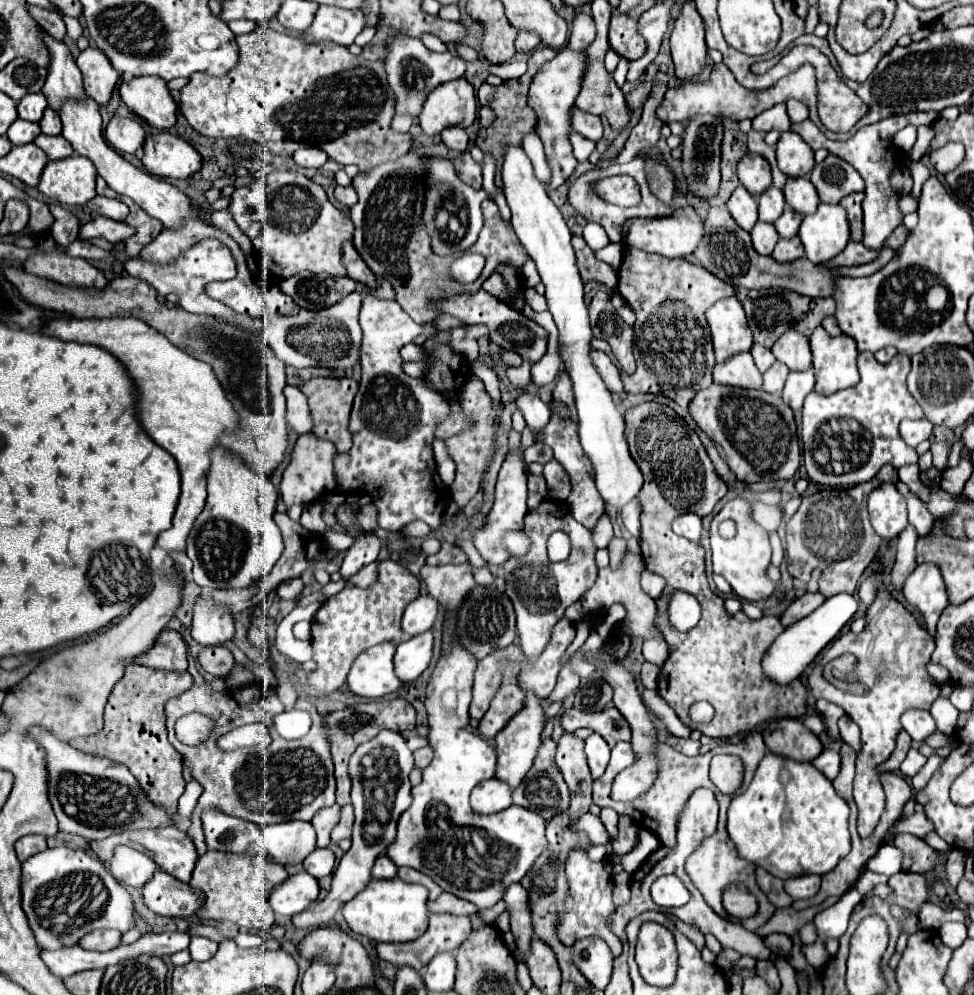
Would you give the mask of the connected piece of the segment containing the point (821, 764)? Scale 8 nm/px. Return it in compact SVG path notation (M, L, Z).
M825 749L825 751L813 761L813 765L815 765L827 779L831 779L831 781L839 775L839 763L841 763L839 753L837 753L837 751L831 751L831 749Z

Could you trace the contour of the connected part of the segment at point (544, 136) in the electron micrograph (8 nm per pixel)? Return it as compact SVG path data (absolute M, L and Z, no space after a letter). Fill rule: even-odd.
M579 13L573 21L573 31L571 31L567 47L561 49L555 59L543 63L543 67L537 71L537 75L533 77L531 87L529 87L529 101L527 103L529 103L529 107L533 107L533 111L539 117L537 135L541 137L541 141L545 145L545 155L547 155L547 161L553 169L549 189L555 189L561 183L565 183L577 167L577 159L571 151L571 141L569 141L569 137L573 133L569 119L571 119L571 107L575 105L575 99L579 95L579 87L583 83L583 71L587 71L585 49L593 43L593 39L595 39L593 19L585 13Z

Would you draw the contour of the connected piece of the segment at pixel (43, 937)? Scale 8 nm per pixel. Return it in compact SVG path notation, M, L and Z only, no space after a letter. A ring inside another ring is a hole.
M55 847L23 863L21 905L39 949L77 945L85 933L95 929L117 929L125 933L133 927L131 903L125 887L113 879L99 859L89 857L83 849Z

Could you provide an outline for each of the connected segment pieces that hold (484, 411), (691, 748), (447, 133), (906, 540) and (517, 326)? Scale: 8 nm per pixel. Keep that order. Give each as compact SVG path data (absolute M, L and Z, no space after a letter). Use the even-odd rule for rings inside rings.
M471 375L467 379L467 385L463 385L463 391L459 391L459 403L465 407L467 413L471 413L475 417L475 427L465 431L463 435L447 439L445 447L447 447L447 453L455 461L455 467L457 467L455 481L453 481L453 499L459 507L463 507L469 499L473 499L479 493L481 483L491 467L491 461L493 461L495 451L497 451L497 437L499 437L499 429L501 429L503 407L493 403L493 399L485 391L485 385L475 375Z
M670 736L665 741L668 745L678 750L682 754L692 757L699 754L701 747L700 741L694 741L691 739L683 739L675 736Z
M447 127L441 133L441 139L453 151L465 151L467 145L469 145L469 135L467 135L467 131L463 127Z
M909 525L903 535L899 535L899 547L897 547L897 561L889 573L891 585L897 593L901 593L905 579L915 569L915 543L917 543L917 531L913 525Z
M479 291L475 295L457 295L457 297L449 297L445 301L439 303L439 309L443 313L449 313L453 317L459 317L465 325L475 325L475 323L483 323L489 327L489 335L491 341L497 343L503 349L515 351L523 357L525 365L533 365L537 363L545 351L547 351L547 331L543 327L539 327L537 323L529 321L527 317L523 317L521 313L517 313L515 309L511 309L509 305L497 301L495 297L491 297L487 291Z

